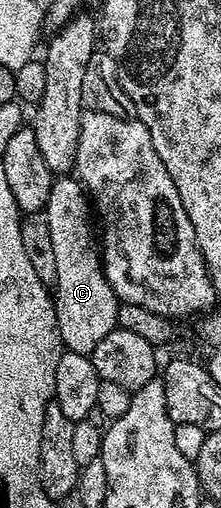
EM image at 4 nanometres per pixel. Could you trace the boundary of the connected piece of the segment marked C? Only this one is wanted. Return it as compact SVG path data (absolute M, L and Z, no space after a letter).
M61 176L54 179L51 196L45 203L43 216L54 242L54 257L56 268L56 284L53 290L53 299L56 310L56 320L61 343L65 350L92 355L95 345L106 334L116 329L117 314L120 299L106 280L104 266L101 263L100 249L95 237L95 228L91 226L93 210L87 192L80 181L73 176Z

